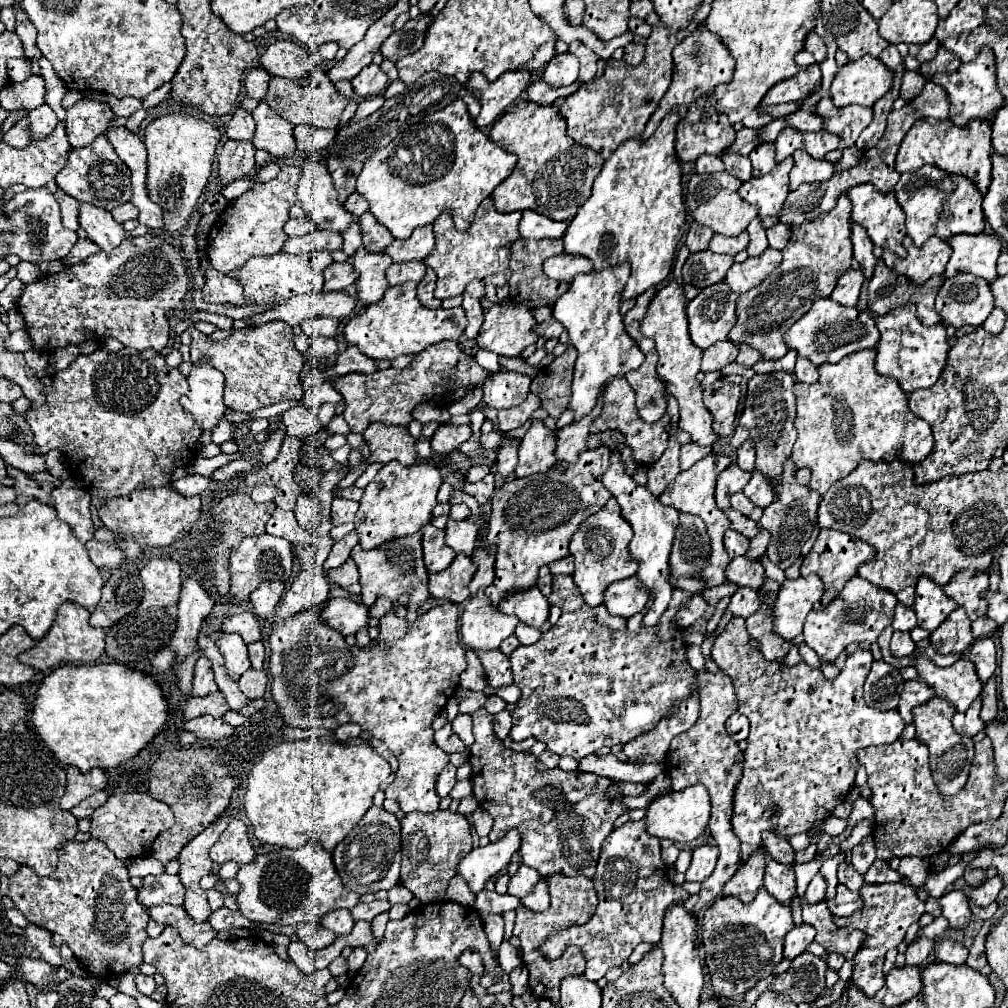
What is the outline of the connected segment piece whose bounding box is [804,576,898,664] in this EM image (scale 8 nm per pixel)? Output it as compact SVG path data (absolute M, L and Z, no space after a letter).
M854 576L842 590L842 594L832 600L822 612L810 612L804 624L804 640L806 644L818 654L822 662L834 664L836 656L846 650L848 644L856 642L876 642L876 638L884 632L886 626L892 624L894 618L894 606L896 606L896 596L872 586L870 582L862 580L860 576Z

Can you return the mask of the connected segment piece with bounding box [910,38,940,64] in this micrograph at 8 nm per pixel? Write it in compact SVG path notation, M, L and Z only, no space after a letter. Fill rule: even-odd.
M932 38L932 40L930 40L930 42L926 42L926 44L910 46L910 54L914 54L914 58L916 58L916 60L920 60L920 64L922 64L922 62L932 60L932 58L936 56L938 48L940 48L938 40L936 40L936 38Z

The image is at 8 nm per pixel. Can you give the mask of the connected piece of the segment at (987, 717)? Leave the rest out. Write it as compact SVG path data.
M992 676L984 684L984 690L982 690L982 710L980 710L980 716L988 724L988 722L992 722L996 718L996 712L998 712L998 696L996 696L996 678Z

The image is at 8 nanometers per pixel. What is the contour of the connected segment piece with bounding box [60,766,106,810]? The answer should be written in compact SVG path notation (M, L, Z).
M68 766L66 768L66 776L68 776L68 784L66 784L66 794L60 800L60 806L64 810L70 810L72 806L80 804L82 800L86 800L88 796L92 796L98 790L104 790L106 786L106 776L104 770L90 770L86 774L82 774L78 768Z

